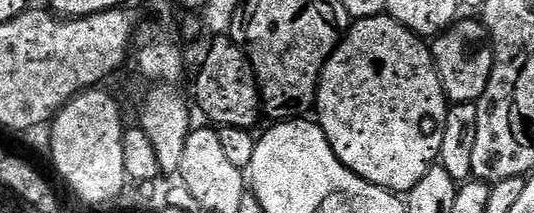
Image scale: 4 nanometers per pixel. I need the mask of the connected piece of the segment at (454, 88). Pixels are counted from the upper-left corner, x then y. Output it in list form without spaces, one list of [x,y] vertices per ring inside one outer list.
[[[456,18],[430,44],[431,60],[439,70],[439,80],[451,103],[475,103],[485,93],[495,64],[495,46],[489,29],[478,18]]]

